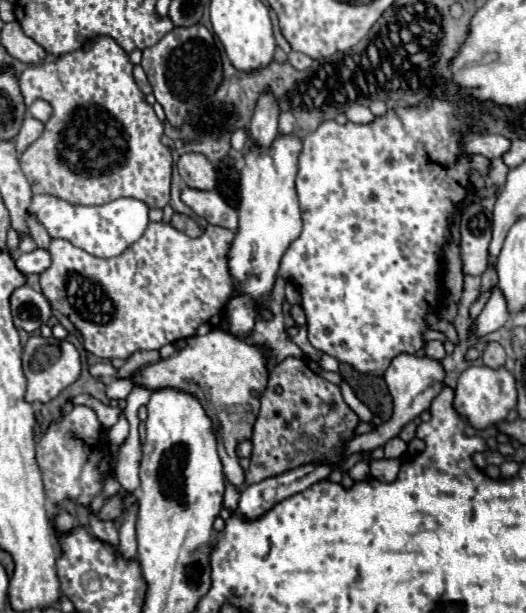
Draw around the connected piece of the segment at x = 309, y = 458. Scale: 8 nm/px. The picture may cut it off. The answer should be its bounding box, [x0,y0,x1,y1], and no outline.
[246,358,358,484]

